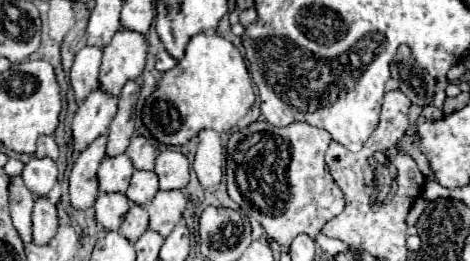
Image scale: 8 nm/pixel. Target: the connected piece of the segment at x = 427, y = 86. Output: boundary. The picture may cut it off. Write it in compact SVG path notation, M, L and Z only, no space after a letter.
M408 46L398 48L398 54L390 70L392 70L392 78L400 78L400 90L410 98L412 104L420 108L432 104L436 80L414 62Z

